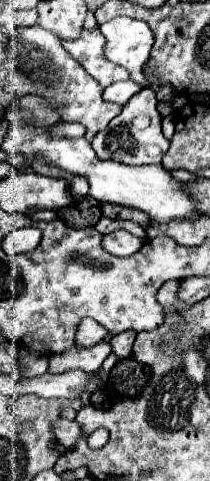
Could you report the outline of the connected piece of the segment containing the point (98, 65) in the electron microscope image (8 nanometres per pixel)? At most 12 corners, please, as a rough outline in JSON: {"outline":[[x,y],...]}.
{"outline":[[83,29],[63,47],[107,87],[131,77],[103,57],[99,29]]}

